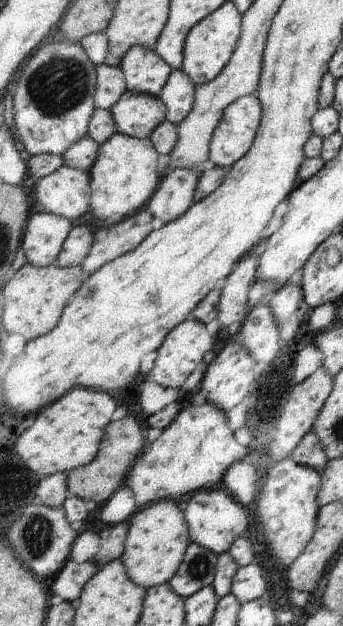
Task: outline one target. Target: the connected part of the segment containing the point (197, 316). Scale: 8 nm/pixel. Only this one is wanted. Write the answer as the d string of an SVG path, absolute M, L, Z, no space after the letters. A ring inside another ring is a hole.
M214 289L200 304L193 310L192 317L189 320L184 321L182 324L179 324L170 334L167 336L167 340L164 341L164 344L159 348L157 352L157 358L155 360L155 365L150 371L150 378L147 381L152 381L162 386L168 388L182 388L182 384L186 382L186 378L198 368L198 364L204 360L206 352L210 352L214 346L216 346L216 336L208 332L206 324L216 320L219 315L219 304L221 303L222 290Z

